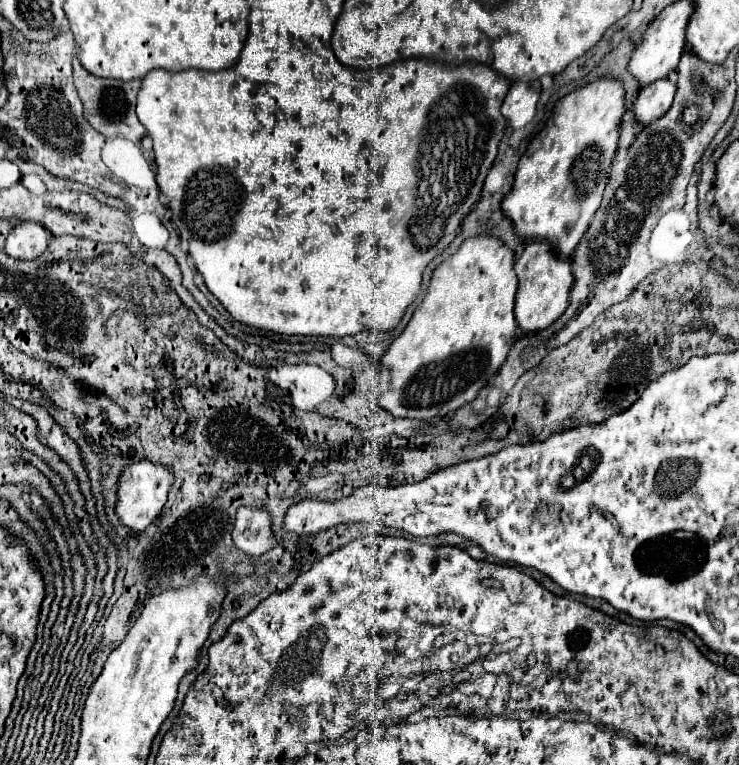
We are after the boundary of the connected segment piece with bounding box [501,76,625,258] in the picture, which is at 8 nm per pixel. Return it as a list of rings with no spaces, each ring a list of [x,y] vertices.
[[[609,76],[573,90],[555,104],[545,128],[521,156],[513,186],[501,202],[521,240],[547,240],[561,256],[571,258],[601,204],[623,112],[623,84]]]

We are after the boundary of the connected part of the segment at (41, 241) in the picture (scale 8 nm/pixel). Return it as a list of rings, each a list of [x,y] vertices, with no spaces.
[[[23,222],[23,224],[17,224],[7,236],[5,254],[17,260],[35,260],[47,250],[49,240],[51,240],[51,234],[43,226]]]

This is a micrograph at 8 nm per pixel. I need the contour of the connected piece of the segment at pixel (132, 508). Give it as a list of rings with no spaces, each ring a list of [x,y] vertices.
[[[141,460],[129,466],[119,482],[119,504],[117,504],[119,522],[135,532],[143,532],[147,526],[151,526],[157,520],[159,510],[165,506],[171,482],[173,482],[173,472],[167,466],[157,466],[151,464],[149,460]]]

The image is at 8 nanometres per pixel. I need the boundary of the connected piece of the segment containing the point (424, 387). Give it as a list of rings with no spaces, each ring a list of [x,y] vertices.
[[[491,236],[467,238],[457,254],[433,272],[425,300],[381,358],[383,408],[399,418],[429,422],[475,400],[515,342],[515,292],[513,252]]]

